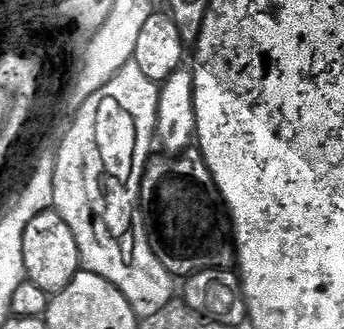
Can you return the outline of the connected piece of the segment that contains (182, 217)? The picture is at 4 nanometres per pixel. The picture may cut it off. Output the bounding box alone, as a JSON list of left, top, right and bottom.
[139,149,237,277]

